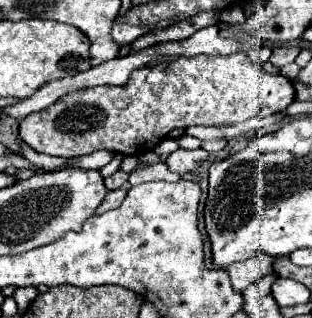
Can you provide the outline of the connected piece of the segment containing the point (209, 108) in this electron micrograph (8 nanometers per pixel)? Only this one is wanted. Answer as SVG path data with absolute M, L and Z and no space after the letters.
M246 54L194 56L138 68L124 86L94 86L66 94L52 106L20 122L20 138L36 152L60 158L92 154L94 150L142 156L174 128L232 126L254 116L272 116L294 100L292 82L266 74Z

